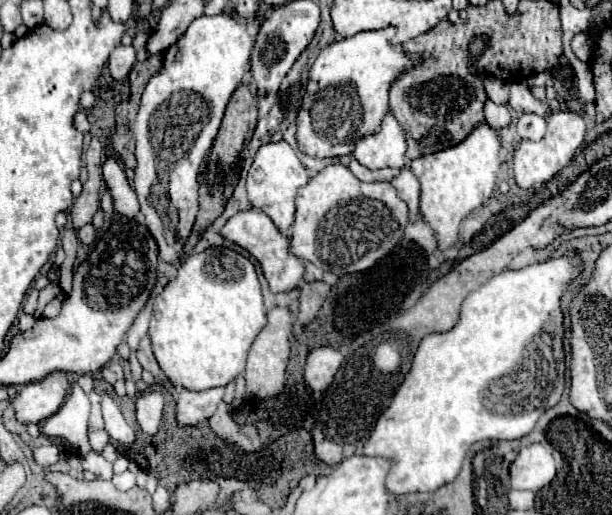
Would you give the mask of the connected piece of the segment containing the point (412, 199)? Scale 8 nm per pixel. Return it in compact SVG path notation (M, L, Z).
M405 166L399 174L399 178L393 178L391 184L395 186L399 198L407 202L409 218L419 220L421 212L419 212L419 180L417 180L417 176Z

